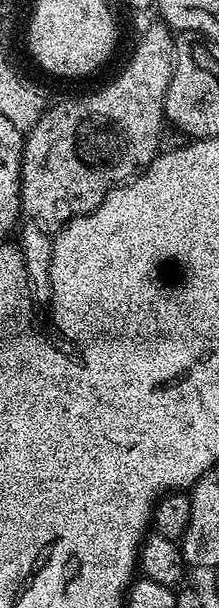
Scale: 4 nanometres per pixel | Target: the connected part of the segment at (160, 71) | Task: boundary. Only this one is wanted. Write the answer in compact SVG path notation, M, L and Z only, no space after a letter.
M162 22L143 32L135 44L127 65L112 84L100 92L67 100L64 104L52 103L43 116L26 133L21 162L21 232L23 228L23 263L30 287L36 297L46 297L51 291L51 279L47 271L51 265L51 245L55 236L70 220L87 216L97 210L112 188L132 179L143 171L159 152L158 138L165 129L165 94L169 90L171 75L175 69L177 40L172 29Z

